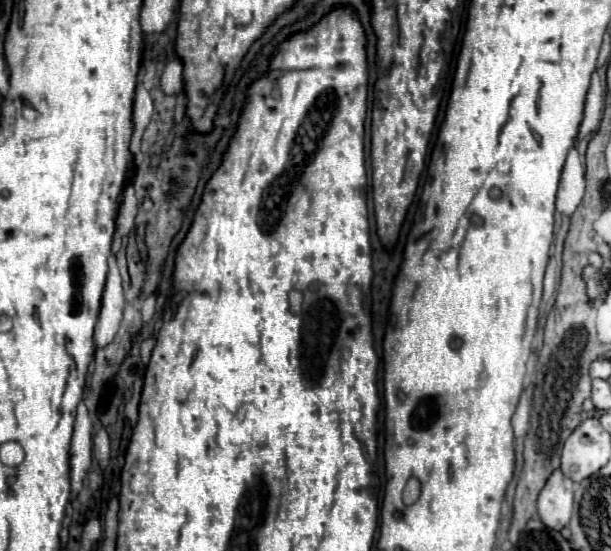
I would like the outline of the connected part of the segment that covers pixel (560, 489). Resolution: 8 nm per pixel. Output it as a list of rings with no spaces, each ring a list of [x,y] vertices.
[[[555,470],[537,500],[537,512],[541,522],[553,530],[563,530],[569,524],[573,508],[573,482]]]

